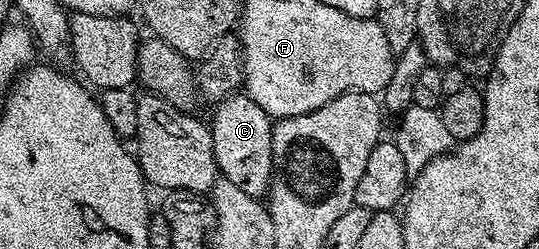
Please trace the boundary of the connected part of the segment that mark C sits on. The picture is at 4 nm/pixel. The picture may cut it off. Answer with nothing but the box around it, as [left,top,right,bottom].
[208,91,274,198]

